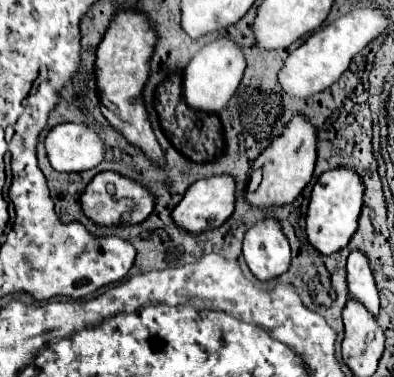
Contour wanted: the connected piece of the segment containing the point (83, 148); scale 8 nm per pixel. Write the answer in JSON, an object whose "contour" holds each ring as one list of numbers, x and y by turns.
{"contour":[[57,124,45,136,45,152,57,172,83,172,103,160,105,144,83,124]]}

